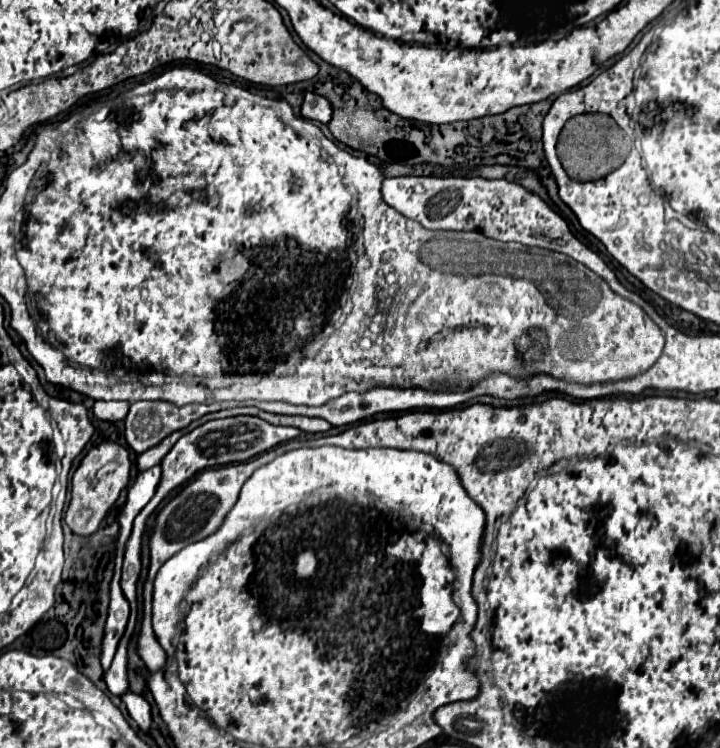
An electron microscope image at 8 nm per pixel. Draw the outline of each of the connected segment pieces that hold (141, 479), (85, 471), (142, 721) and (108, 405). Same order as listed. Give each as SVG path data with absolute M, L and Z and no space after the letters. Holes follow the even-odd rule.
M153 466L145 472L139 472L135 482L127 488L127 502L123 504L123 508L119 510L117 522L119 522L119 534L115 538L115 566L121 570L123 564L123 550L125 550L125 542L131 534L131 524L133 518L141 512L141 508L151 500L151 496L155 494L155 488L159 484L161 478L161 466Z
M103 442L103 444L91 448L91 450L87 452L87 456L81 460L81 464L77 466L77 470L75 470L75 474L73 474L73 480L71 480L71 494L73 494L73 496L71 496L71 504L69 504L67 512L65 512L65 522L67 522L67 526L69 526L75 534L79 534L79 536L89 536L89 534L93 534L93 532L99 528L99 524L101 524L101 520L105 518L107 510L109 510L109 508L115 504L115 500L119 498L119 492L127 486L127 482L129 482L129 468L131 468L129 452L127 452L123 446L115 444L115 442ZM107 462L115 462L115 464L117 464L115 472L113 472L113 474L103 474L103 476L97 478L99 470L101 470Z
M125 692L125 694L121 696L121 700L123 700L123 704L127 706L129 716L137 722L137 726L139 726L143 732L147 732L149 726L151 726L151 708L149 708L147 700L145 700L143 696L139 696L139 694L133 694L133 692Z
M95 402L93 404L93 414L95 418L103 420L103 422L119 422L127 416L129 404L127 402Z

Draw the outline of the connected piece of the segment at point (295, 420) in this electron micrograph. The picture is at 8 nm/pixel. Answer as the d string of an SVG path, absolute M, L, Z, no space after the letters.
M253 410L253 412L247 412L247 414L253 414L253 416L259 416L263 418L265 422L273 422L273 424L281 424L281 426L293 426L293 428L299 428L303 432L327 432L331 428L331 424L323 418L307 418L307 416L279 416L279 414L267 414L267 412L261 412L261 410Z

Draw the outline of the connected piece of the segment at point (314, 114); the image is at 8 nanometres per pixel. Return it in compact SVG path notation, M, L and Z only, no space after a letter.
M307 92L305 100L303 100L303 106L301 106L301 116L307 118L307 120L329 124L331 104L329 104L327 98L323 98L319 94L313 94L313 92Z

